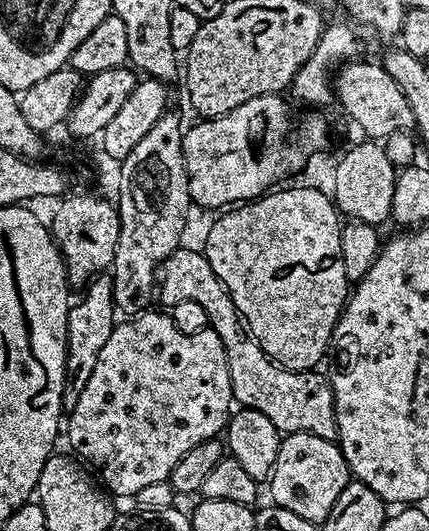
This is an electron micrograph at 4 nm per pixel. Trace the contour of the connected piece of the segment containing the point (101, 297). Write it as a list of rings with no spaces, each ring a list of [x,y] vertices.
[[[101,273],[91,278],[90,284],[85,286],[83,297],[78,302],[73,302],[68,315],[68,335],[66,336],[66,361],[64,395],[62,396],[62,408],[69,411],[76,407],[88,378],[96,365],[96,359],[101,348],[112,335],[117,308],[114,304],[114,279],[111,274]]]

